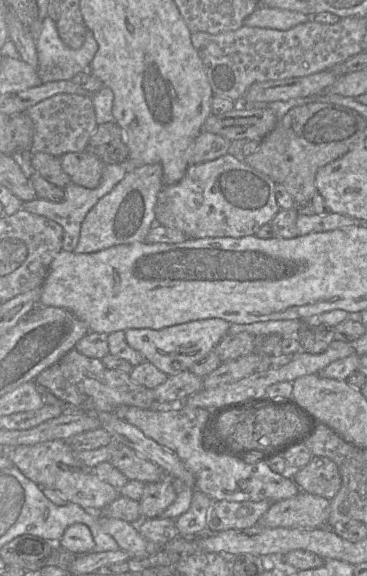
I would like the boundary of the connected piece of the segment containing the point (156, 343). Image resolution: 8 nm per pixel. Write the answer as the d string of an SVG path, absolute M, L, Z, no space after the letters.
M209 318L166 327L160 330L127 329L125 339L127 344L141 353L145 360L168 376L177 375L189 370L190 366L220 343L228 333L231 323L219 319Z

